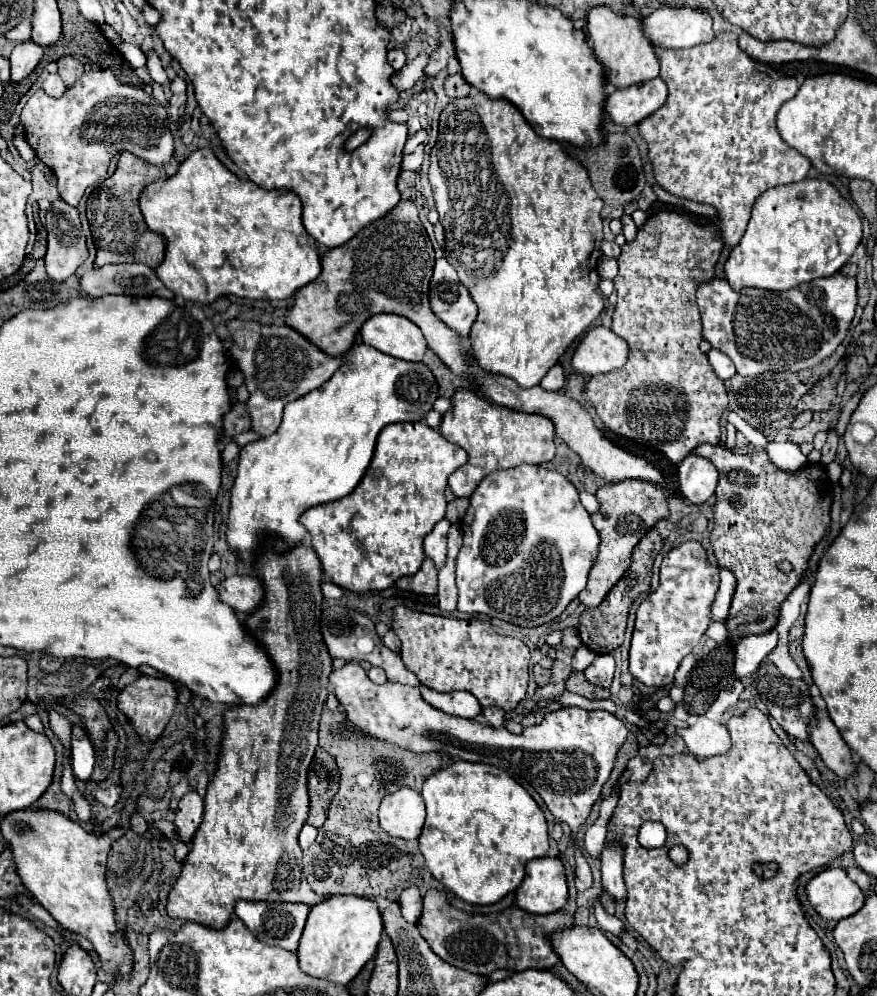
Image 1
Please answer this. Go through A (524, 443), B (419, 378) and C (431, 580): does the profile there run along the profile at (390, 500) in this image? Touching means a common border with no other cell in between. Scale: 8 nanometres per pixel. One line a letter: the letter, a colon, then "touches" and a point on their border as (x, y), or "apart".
A: touches (457, 445)
B: touches (359, 480)
C: touches (410, 575)

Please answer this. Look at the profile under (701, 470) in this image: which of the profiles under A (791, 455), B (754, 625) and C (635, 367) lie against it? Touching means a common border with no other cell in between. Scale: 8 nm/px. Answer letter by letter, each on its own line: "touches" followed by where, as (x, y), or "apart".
A: apart
B: touches (714, 464)
C: touches (685, 456)

